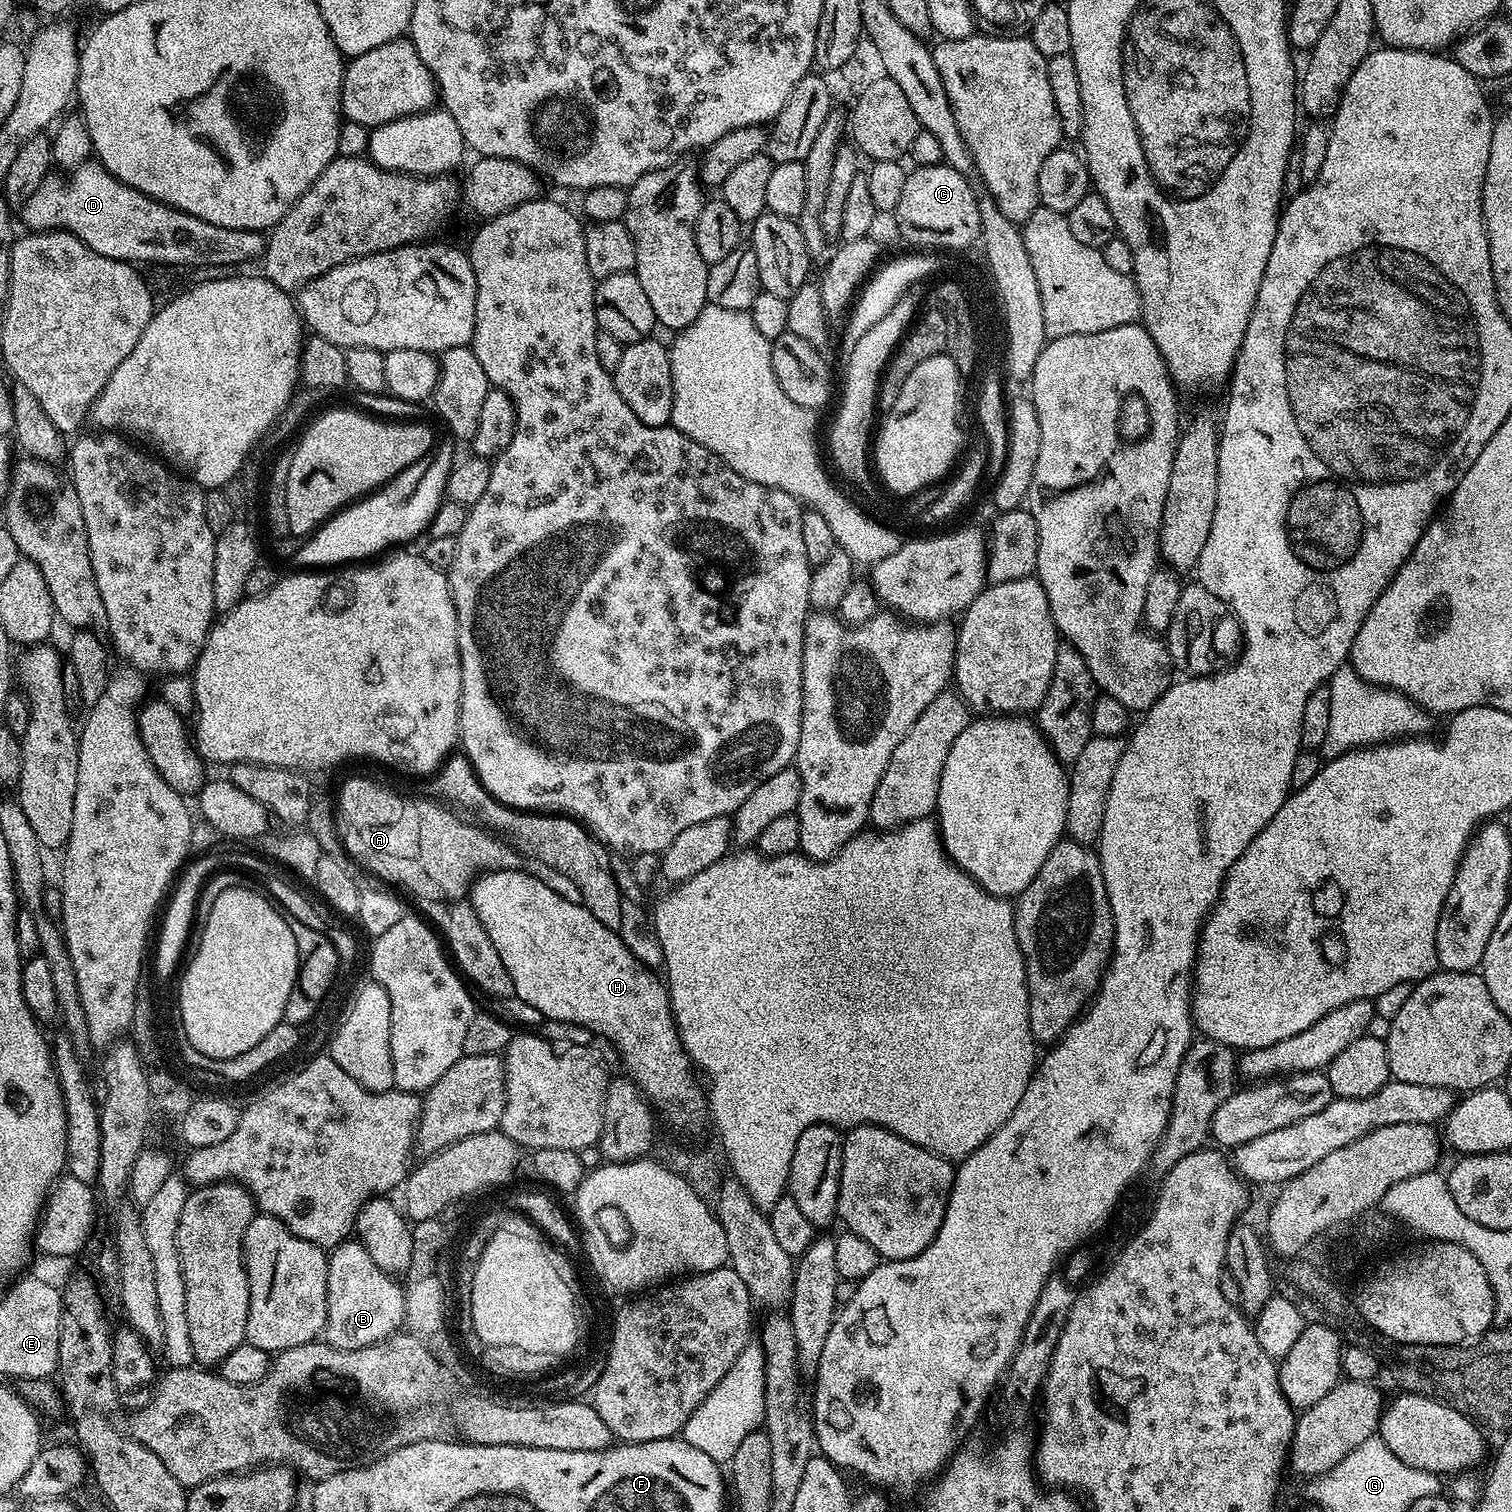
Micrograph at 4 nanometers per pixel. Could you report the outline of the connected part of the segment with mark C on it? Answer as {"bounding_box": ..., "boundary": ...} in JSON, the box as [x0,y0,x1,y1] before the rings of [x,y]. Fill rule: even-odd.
{"bounding_box":[894,162,980,250],"boundary":[[[943,162],[913,167],[894,213],[901,234],[924,250],[931,244],[960,244],[964,250],[971,249],[980,234],[980,211],[977,193],[972,193],[968,184],[971,184],[969,177],[958,174],[958,170]]]}

